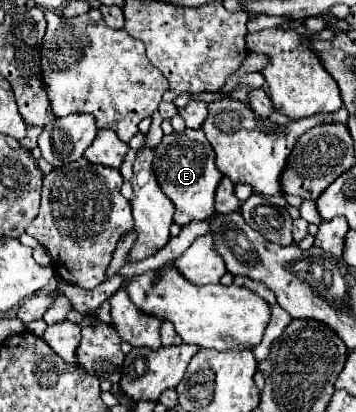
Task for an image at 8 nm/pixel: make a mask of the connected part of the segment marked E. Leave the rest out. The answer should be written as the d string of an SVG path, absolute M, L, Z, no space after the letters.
M201 130L171 132L169 136L163 136L161 144L153 148L153 152L153 172L157 176L157 182L163 194L175 206L173 222L179 226L187 226L191 220L207 220L215 212L215 188L223 174L215 166L215 154L205 134Z

